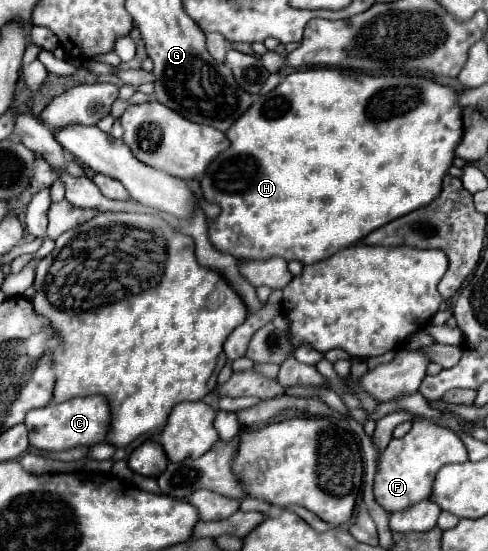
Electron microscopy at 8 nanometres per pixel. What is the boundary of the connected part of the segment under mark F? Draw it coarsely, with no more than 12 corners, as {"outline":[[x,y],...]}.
{"outline":[[417,420],[379,458],[373,494],[389,514],[429,498],[461,438]]}

